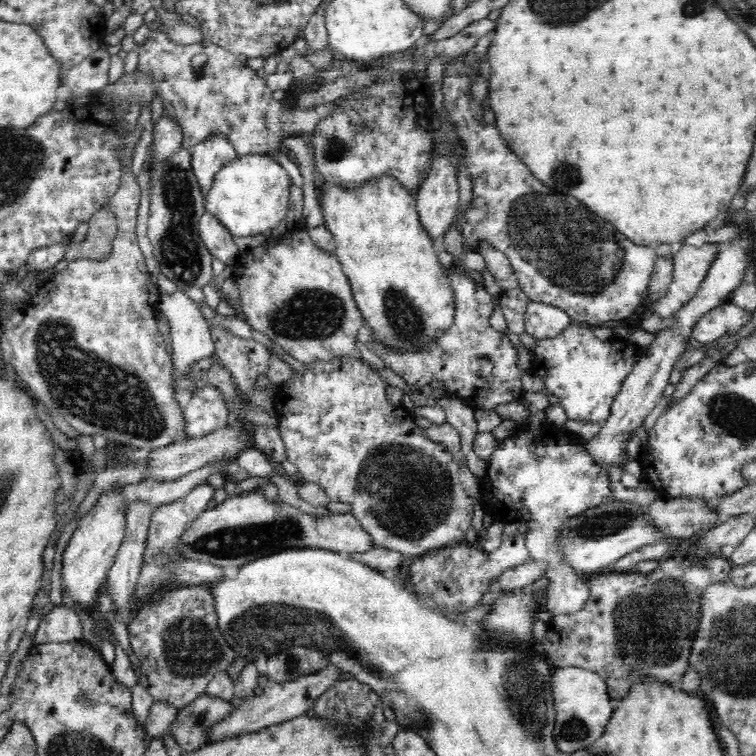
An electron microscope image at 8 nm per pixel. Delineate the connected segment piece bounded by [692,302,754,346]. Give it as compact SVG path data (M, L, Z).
M726 302L726 304L720 304L720 308L716 308L714 312L708 312L708 316L704 316L696 328L692 330L694 338L698 342L702 342L702 346L710 344L710 342L716 342L716 340L722 340L722 336L728 336L728 334L738 334L742 326L750 324L752 320L752 314L754 312L746 312L738 306L734 306L732 302Z

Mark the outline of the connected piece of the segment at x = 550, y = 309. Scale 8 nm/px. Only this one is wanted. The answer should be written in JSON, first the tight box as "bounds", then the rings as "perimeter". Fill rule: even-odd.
{"bounds":[526,302,572,340],"perimeter":[[[528,302],[526,306],[526,332],[536,336],[538,340],[550,340],[560,336],[564,330],[570,328],[572,316],[558,306],[544,304],[544,302]]]}

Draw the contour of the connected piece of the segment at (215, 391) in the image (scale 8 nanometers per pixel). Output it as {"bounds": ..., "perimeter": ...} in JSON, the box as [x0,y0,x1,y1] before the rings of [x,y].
{"bounds":[184,384,230,438],"perimeter":[[[206,384],[192,396],[190,404],[184,408],[186,436],[204,438],[216,432],[218,428],[226,428],[228,414],[230,408],[220,388]]]}

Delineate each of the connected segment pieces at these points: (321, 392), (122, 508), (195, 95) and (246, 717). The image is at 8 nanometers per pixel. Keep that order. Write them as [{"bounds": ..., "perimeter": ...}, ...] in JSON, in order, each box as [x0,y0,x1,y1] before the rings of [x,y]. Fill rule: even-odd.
[{"bounds":[274,356,474,556],"perimeter":[[[340,356],[340,358],[332,358],[332,360],[312,360],[302,374],[298,374],[294,370],[294,374],[290,376],[290,380],[286,380],[282,386],[278,386],[278,398],[274,398],[276,404],[276,416],[280,422],[280,434],[284,438],[284,446],[286,446],[286,454],[288,454],[288,462],[294,464],[298,468],[298,474],[304,482],[312,482],[322,486],[322,490],[326,492],[326,498],[330,502],[344,502],[348,506],[352,506],[352,516],[362,524],[362,528],[372,536],[372,542],[376,548],[386,548],[386,550],[396,550],[402,552],[404,556],[424,556],[426,552],[438,552],[442,548],[448,546],[466,546],[466,532],[472,528],[472,516],[474,516],[474,500],[468,498],[468,494],[464,492],[464,486],[460,482],[458,476],[458,468],[460,464],[452,458],[452,454],[442,446],[436,444],[434,440],[428,438],[428,434],[424,432],[424,428],[416,426],[412,412],[406,410],[406,406],[392,406],[392,402],[388,402],[386,398],[386,384],[382,382],[382,374],[376,372],[370,364],[366,364],[362,358],[352,358],[352,356]]]},{"bounds":[62,486,128,610],"perimeter":[[[114,486],[106,494],[102,494],[96,502],[96,506],[82,518],[80,526],[76,528],[64,558],[62,558],[62,586],[68,590],[68,596],[74,600],[74,604],[80,604],[82,608],[92,610],[96,604],[96,598],[100,596],[100,590],[108,584],[110,568],[116,562],[118,550],[122,548],[124,536],[126,536],[126,514],[128,514],[128,500],[122,494],[124,486]]]},{"bounds":[136,32,338,158],"perimeter":[[[152,32],[144,46],[136,46],[140,64],[138,70],[144,74],[152,74],[158,96],[164,100],[164,116],[172,116],[184,128],[184,150],[196,148],[210,134],[220,132],[226,134],[234,144],[238,158],[268,154],[280,148],[280,142],[288,136],[312,134],[316,126],[336,114],[338,106],[324,104],[310,110],[286,108],[280,100],[280,94],[272,92],[266,86],[266,80],[260,78],[262,72],[254,72],[248,68],[242,58],[226,48],[220,48],[212,42],[178,46],[172,44],[164,32]],[[196,54],[206,54],[208,62],[204,68],[194,68],[192,58]]]},{"bounds":[206,662,344,744],"perimeter":[[[330,662],[324,670],[320,670],[318,674],[312,674],[312,676],[302,676],[298,680],[292,680],[292,682],[270,682],[264,692],[260,696],[252,696],[252,698],[246,698],[238,704],[234,704],[232,712],[222,718],[222,722],[214,724],[212,730],[206,734],[206,744],[216,744],[216,742],[222,742],[222,740],[228,740],[228,738],[236,738],[236,736],[244,736],[244,734],[250,734],[250,732],[260,732],[264,728],[272,728],[276,724],[284,724],[288,720],[294,720],[306,712],[312,712],[314,704],[318,702],[318,698],[330,690],[330,686],[336,684],[336,680],[344,678],[342,672]]]}]

